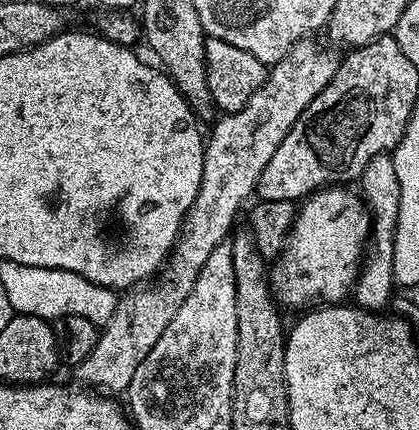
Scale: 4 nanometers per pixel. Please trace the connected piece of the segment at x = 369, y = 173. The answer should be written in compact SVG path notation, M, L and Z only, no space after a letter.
M382 152L377 154L377 158L369 158L369 166L365 166L357 184L371 215L371 234L364 261L360 265L359 276L355 281L353 298L358 307L366 311L379 312L384 309L382 307L386 303L387 305L390 303L393 296L393 246L395 245L397 214L400 213L400 187L397 183L397 170L393 170L390 155Z

